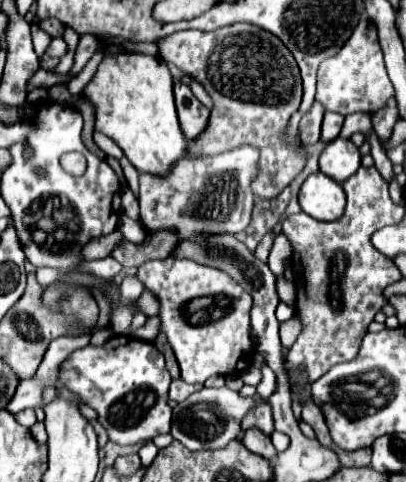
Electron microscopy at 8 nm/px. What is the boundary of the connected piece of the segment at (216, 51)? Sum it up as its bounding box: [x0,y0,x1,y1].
[159,23,305,201]

